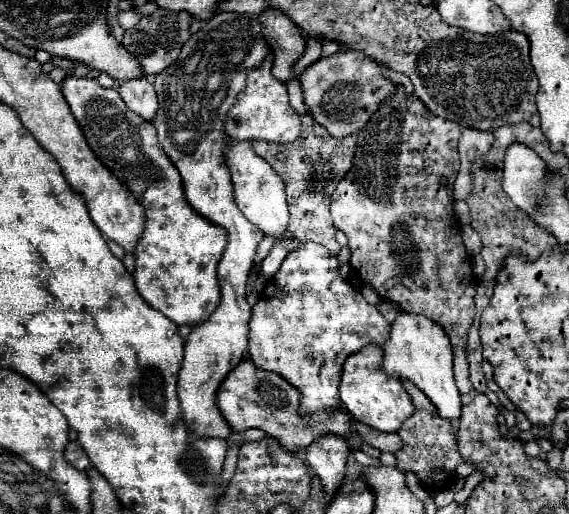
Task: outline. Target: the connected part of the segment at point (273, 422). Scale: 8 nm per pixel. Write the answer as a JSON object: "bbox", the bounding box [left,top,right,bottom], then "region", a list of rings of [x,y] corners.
{"bbox":[217,358,351,452],"region":[[[249,358],[241,360],[223,380],[223,384],[217,390],[217,406],[223,414],[225,422],[235,430],[249,430],[249,428],[261,428],[267,432],[267,436],[277,438],[287,450],[297,452],[299,448],[307,448],[319,434],[333,432],[339,436],[347,436],[351,430],[351,418],[347,412],[339,408],[321,410],[307,418],[299,416],[299,392],[283,380],[275,372],[259,370]]]}

